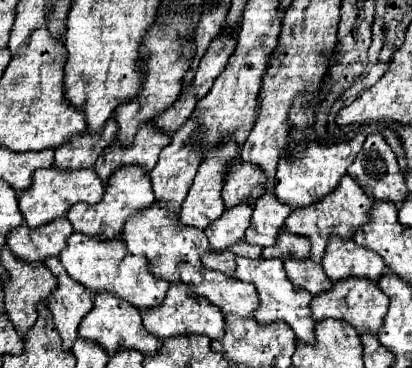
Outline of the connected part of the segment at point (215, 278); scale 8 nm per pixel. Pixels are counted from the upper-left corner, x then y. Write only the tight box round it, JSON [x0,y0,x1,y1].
[180,264,260,316]

